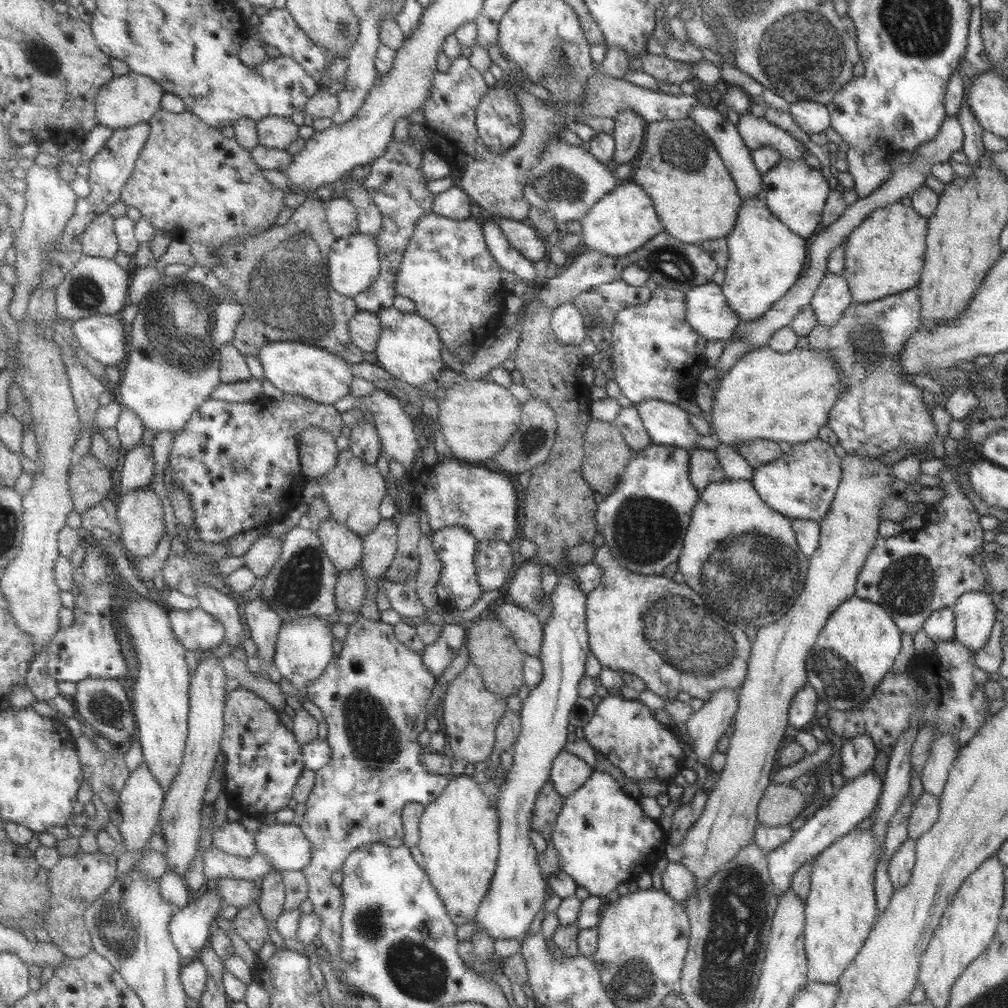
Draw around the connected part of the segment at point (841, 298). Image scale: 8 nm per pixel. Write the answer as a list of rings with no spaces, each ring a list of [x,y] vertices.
[[[825,273],[810,300],[819,325],[832,325],[852,301],[843,275]]]

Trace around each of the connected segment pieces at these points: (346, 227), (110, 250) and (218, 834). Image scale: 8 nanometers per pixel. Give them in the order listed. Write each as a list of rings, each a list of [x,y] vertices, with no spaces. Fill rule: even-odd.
[[[332,197],[326,203],[328,221],[337,238],[345,238],[360,232],[359,212],[349,198]]]
[[[103,213],[98,216],[83,234],[84,253],[88,256],[101,256],[114,259],[120,251],[120,240],[115,232],[116,218]]]
[[[236,815],[214,832],[217,848],[241,858],[253,858],[258,852],[255,834],[251,834]]]

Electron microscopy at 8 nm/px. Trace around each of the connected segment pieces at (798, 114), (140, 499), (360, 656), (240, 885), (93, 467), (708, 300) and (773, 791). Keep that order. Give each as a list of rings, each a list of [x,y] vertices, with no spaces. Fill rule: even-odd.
[[[810,100],[795,102],[789,104],[787,112],[791,115],[795,125],[809,135],[827,130],[830,126],[826,106],[817,102]]]
[[[151,488],[140,489],[122,497],[118,508],[118,520],[122,529],[120,538],[131,554],[143,558],[151,556],[159,548],[165,532],[165,508],[161,498]]]
[[[357,619],[349,625],[347,640],[343,649],[329,664],[323,676],[305,689],[308,700],[320,708],[330,734],[332,759],[327,766],[316,772],[316,783],[307,802],[306,811],[299,825],[314,844],[314,858],[302,870],[308,883],[308,899],[314,905],[314,913],[321,916],[323,926],[320,931],[322,945],[329,952],[332,968],[346,994],[357,996],[355,990],[342,980],[339,954],[343,935],[343,907],[345,896],[340,886],[333,885],[333,872],[342,870],[353,852],[369,843],[383,843],[389,838],[404,840],[406,828],[402,819],[407,803],[420,802],[428,805],[441,796],[450,783],[450,775],[435,775],[422,762],[419,734],[425,728],[429,715],[427,702],[437,684],[437,676],[427,668],[424,658],[398,639],[395,626],[377,620]]]
[[[226,878],[217,879],[212,884],[219,886],[226,905],[234,906],[238,911],[243,907],[249,907],[253,901],[260,901],[262,898],[260,883],[250,880]]]
[[[91,451],[82,456],[70,471],[70,486],[75,512],[85,513],[113,495],[112,468],[96,460]]]
[[[709,281],[685,288],[684,294],[687,324],[706,340],[727,341],[740,320],[727,306],[720,285]]]
[[[771,783],[763,791],[757,805],[756,821],[765,826],[789,825],[805,806],[803,794],[793,784]]]

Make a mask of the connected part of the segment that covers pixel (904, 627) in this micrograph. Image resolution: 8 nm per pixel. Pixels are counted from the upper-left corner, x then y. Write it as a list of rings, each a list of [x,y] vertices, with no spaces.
[[[950,460],[947,466],[941,468],[936,477],[939,479],[938,487],[943,490],[943,498],[935,505],[927,505],[926,515],[924,517],[923,526],[909,533],[901,531],[898,535],[891,538],[875,539],[873,549],[867,553],[865,562],[860,568],[857,575],[854,596],[867,600],[873,604],[885,608],[889,616],[893,619],[895,626],[900,632],[913,635],[917,630],[921,630],[923,621],[929,617],[929,613],[937,609],[953,608],[961,594],[967,592],[982,592],[986,584],[986,573],[981,571],[980,565],[974,564],[972,556],[981,552],[981,547],[984,543],[982,534],[984,531],[979,524],[980,515],[974,510],[971,505],[971,500],[965,496],[960,490],[958,484],[958,476],[956,476],[955,468],[965,469],[965,464],[962,460]]]

